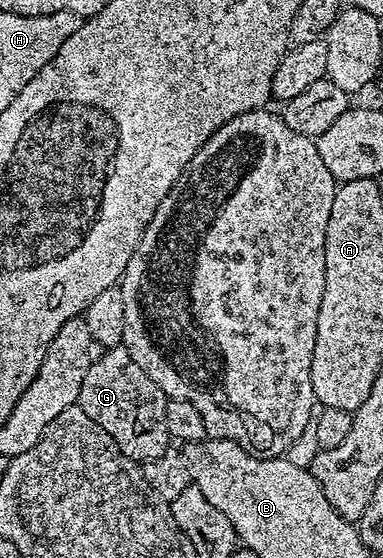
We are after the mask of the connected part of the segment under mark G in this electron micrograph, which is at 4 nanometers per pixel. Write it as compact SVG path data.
M123 345L102 350L100 354L98 359L96 356L89 364L87 377L83 377L83 389L79 389L76 406L81 407L83 413L87 413L87 417L91 417L91 421L95 421L95 425L99 425L99 429L103 429L103 433L107 433L107 437L111 437L111 441L115 441L118 449L129 459L144 465L155 457L163 457L163 453L171 447L167 433L169 399L163 389L159 389L159 385L155 385L155 381L151 381L151 377L147 377L147 373L143 373L139 365L135 365L131 353L127 353Z

